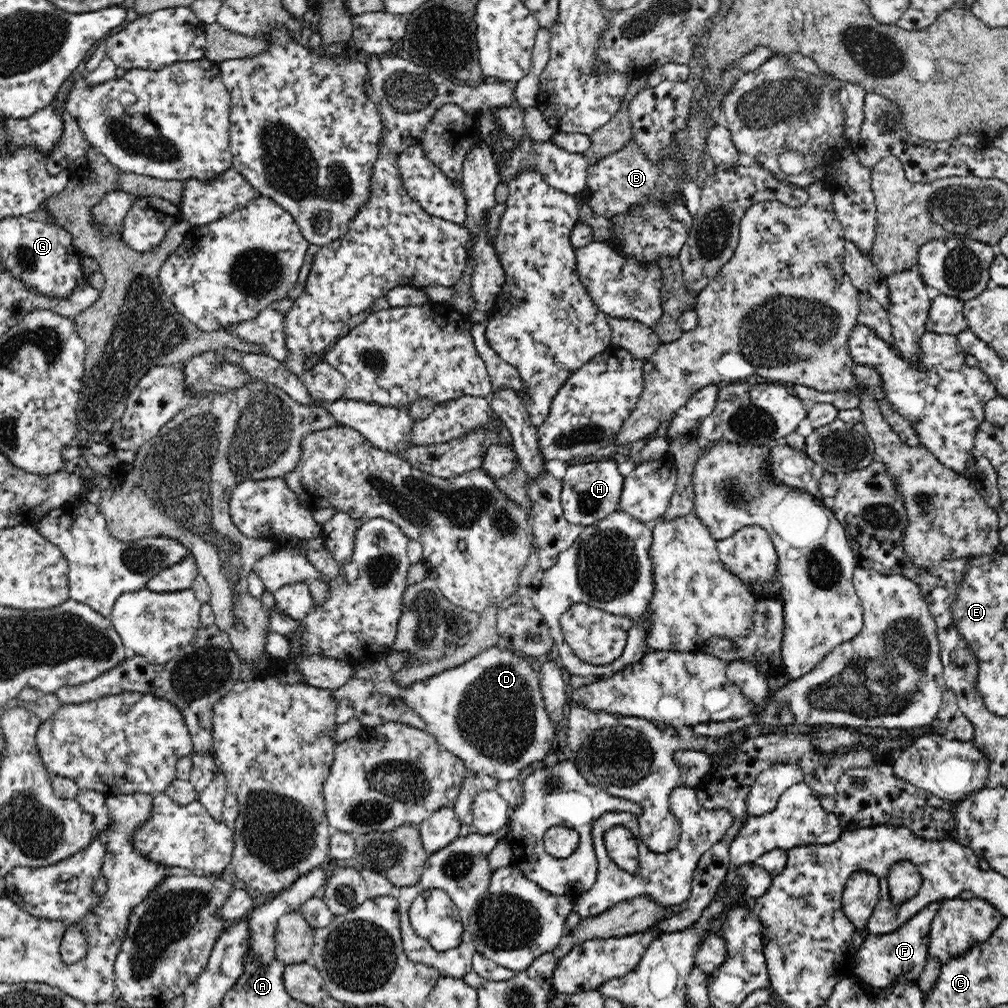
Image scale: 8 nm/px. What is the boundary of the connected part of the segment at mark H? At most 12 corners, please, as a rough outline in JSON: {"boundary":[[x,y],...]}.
{"boundary":[[619,459],[568,465],[565,518],[582,528],[619,510]]}

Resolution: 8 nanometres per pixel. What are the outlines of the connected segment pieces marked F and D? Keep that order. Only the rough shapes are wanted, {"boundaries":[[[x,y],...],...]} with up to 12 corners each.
{"boundaries":[[[932,902],[868,935],[853,976],[876,990],[916,982],[927,963]],[[503,643],[402,699],[467,770],[512,780],[557,724]]]}

